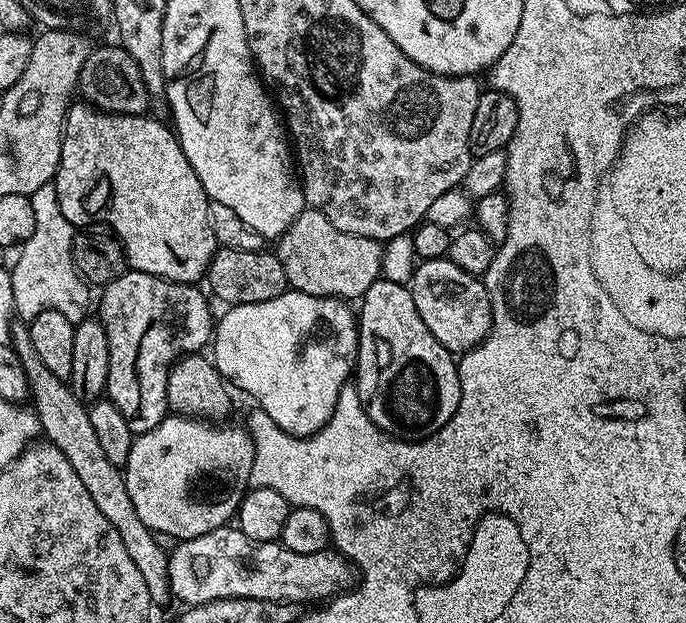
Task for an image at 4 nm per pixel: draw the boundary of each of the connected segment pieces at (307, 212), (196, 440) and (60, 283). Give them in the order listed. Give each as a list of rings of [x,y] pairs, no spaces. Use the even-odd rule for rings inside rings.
[[[305,207],[294,222],[275,241],[274,251],[278,262],[282,262],[282,270],[286,270],[289,289],[310,294],[311,296],[334,296],[345,302],[359,301],[374,286],[374,282],[381,279],[384,271],[384,249],[381,241],[362,238],[358,234],[346,234],[346,230],[338,230],[326,214],[316,208]]]
[[[169,414],[154,430],[141,432],[133,439],[130,458],[123,464],[122,471],[126,490],[130,490],[130,502],[134,502],[138,518],[146,522],[151,532],[161,537],[173,536],[173,541],[179,542],[223,528],[237,515],[237,508],[250,488],[248,479],[254,466],[254,442],[243,427],[228,426],[224,422],[213,426],[203,420]]]
[[[49,183],[30,196],[34,206],[34,234],[25,244],[19,245],[20,257],[12,268],[10,291],[12,308],[21,321],[30,322],[46,310],[58,310],[72,324],[78,325],[89,319],[88,307],[93,307],[89,285],[74,266],[72,247],[78,232],[62,214],[55,183]]]

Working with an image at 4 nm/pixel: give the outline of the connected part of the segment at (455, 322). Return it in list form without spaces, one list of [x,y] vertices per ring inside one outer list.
[[[421,260],[415,265],[410,281],[414,306],[422,314],[422,322],[453,354],[469,352],[477,348],[492,329],[492,303],[483,279],[458,270],[454,262],[443,260]]]

